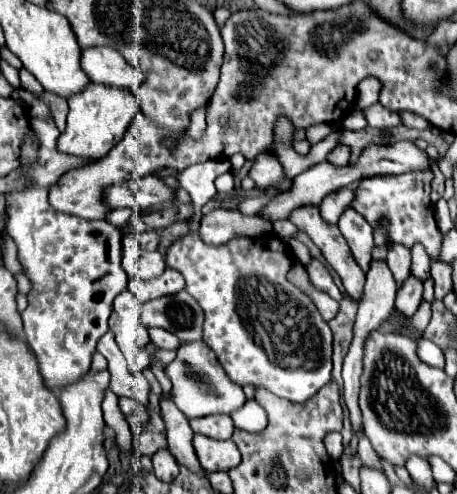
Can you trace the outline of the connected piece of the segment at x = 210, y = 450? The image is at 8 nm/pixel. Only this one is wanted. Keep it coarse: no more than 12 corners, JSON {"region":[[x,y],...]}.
{"region":[[194,434],[192,444],[206,474],[240,464],[232,440]]}

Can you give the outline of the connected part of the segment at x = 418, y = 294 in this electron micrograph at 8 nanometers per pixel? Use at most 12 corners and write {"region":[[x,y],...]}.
{"region":[[410,276],[396,294],[396,308],[412,318],[422,302],[422,282]]}

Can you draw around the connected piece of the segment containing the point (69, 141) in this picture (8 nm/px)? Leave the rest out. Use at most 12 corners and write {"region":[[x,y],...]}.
{"region":[[88,84],[68,100],[62,154],[104,158],[138,110],[132,90]]}

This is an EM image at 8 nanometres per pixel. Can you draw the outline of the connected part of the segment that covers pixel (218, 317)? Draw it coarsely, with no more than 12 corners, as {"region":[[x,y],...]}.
{"region":[[282,240],[170,246],[232,382],[306,402],[332,332]]}

